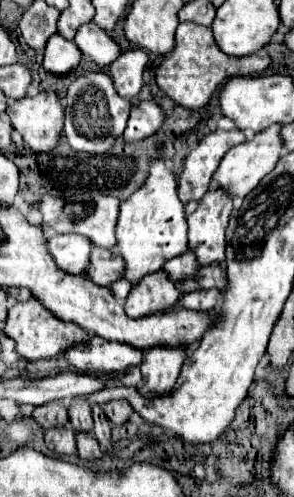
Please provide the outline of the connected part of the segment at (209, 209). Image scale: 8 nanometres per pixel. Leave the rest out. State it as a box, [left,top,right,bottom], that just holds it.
[188,184,232,266]

